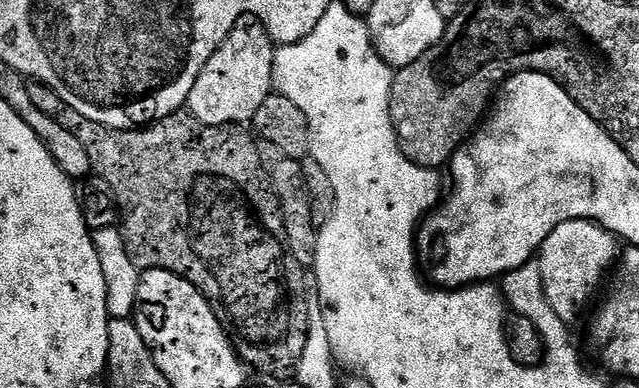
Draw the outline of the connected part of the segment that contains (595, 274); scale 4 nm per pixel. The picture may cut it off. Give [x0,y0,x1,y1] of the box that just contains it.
[538,219,618,323]

